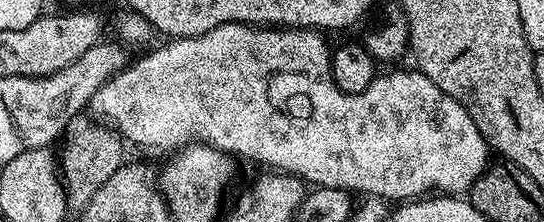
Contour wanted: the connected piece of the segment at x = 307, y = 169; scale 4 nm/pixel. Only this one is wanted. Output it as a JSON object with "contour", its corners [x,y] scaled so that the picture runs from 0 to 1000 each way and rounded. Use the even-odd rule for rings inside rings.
{"contour":[[[410,104],[393,131],[386,131],[375,158],[358,158],[347,176],[316,176],[303,212],[294,212],[289,230],[279,230],[274,248],[265,252],[254,270],[252,284],[243,279],[230,297],[226,320],[217,324],[210,347],[202,347],[202,365],[195,365],[195,383],[188,383],[188,401],[180,401],[180,419],[169,428],[169,450],[162,459],[160,495],[169,500],[167,532],[182,545],[186,559],[197,563],[221,613],[222,631],[233,635],[237,649],[252,644],[257,662],[316,662],[314,671],[327,671],[336,653],[357,640],[381,644],[384,662],[397,662],[403,680],[417,680],[428,707],[443,698],[449,716],[465,716],[471,734],[487,734],[487,757],[506,761],[515,779],[528,779],[531,788],[546,788],[550,806],[559,811],[561,829],[574,842],[605,842],[607,851],[629,851],[631,860],[643,860],[649,869],[667,869],[676,887],[689,887],[708,905],[763,905],[774,887],[785,883],[789,869],[814,869],[820,878],[835,878],[840,887],[851,883],[855,869],[866,860],[871,815],[890,770],[890,757],[899,748],[901,667],[895,635],[886,617],[886,599],[879,599],[879,563],[871,563],[871,545],[864,527],[864,509],[857,509],[857,491],[849,491],[849,473],[842,473],[842,455],[835,455],[835,437],[827,437],[820,419],[813,419],[813,401],[805,401],[805,383],[798,383],[798,365],[790,365],[790,347],[783,347],[770,311],[756,311],[757,320],[721,320],[715,338],[706,329],[693,333],[691,356],[673,401],[665,401],[665,419],[645,428],[629,401],[621,401],[621,383],[614,383],[610,360],[610,230],[603,194],[594,176],[597,162],[586,135],[568,131],[563,122],[474,122],[452,104]]]}

